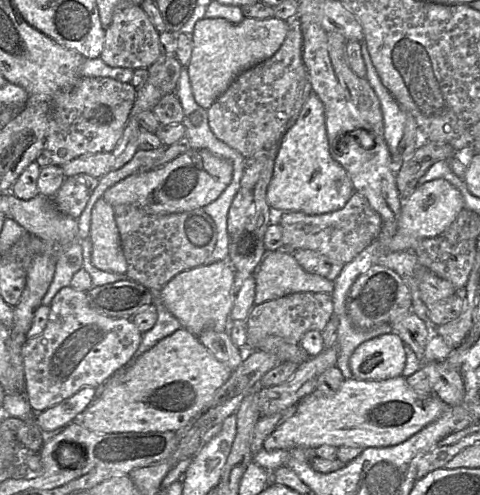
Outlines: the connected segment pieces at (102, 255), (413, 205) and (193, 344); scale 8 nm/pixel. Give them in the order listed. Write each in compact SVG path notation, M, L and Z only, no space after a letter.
M103 197L92 209L89 238L92 242L92 264L97 269L115 274L127 273L128 264L115 220L114 207Z
M441 178L428 181L419 185L408 198L402 199L398 223L382 224L376 241L384 252L414 251L420 240L440 236L463 208L463 196L452 184Z
M181 327L143 353L123 374L118 375L116 371L102 387L97 387L97 397L79 421L97 433L176 431L186 426L213 399L232 372L229 366L214 357L196 335Z

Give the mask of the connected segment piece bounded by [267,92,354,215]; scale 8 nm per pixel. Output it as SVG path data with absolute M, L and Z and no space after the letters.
M310 93L297 120L279 142L272 179L267 188L267 202L276 213L302 212L320 215L342 209L354 193L346 170L330 153L324 105Z

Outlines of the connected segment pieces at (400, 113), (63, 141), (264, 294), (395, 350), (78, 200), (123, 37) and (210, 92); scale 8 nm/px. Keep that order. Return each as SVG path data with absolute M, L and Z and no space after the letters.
M364 41L361 42L361 54L366 67L366 79L380 101L384 124L384 138L390 152L394 154L404 135L406 112L382 84Z
M82 77L71 90L63 92L55 99L44 146L35 162L40 167L62 166L82 155L112 152L123 135L135 99L136 88L130 83L111 78Z
M289 250L267 252L255 274L255 304L296 292L331 294L334 281L306 272Z
M393 332L364 341L349 358L352 378L358 380L385 380L400 376L405 364L405 343Z
M79 174L66 177L52 200L60 212L78 219L89 201L90 195L91 192Z
M139 5L114 13L109 27L105 29L104 46L99 57L106 65L132 70L148 69L160 55L159 33Z
M276 17L244 18L239 23L223 18L198 20L191 35L192 54L187 65L192 93L197 104L207 110L225 93L239 74L272 57L281 47L287 30L286 21Z

